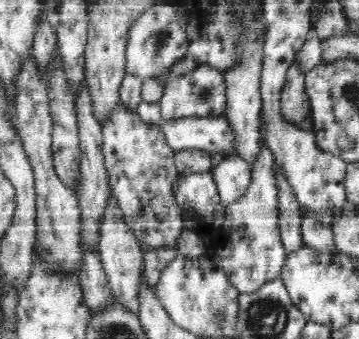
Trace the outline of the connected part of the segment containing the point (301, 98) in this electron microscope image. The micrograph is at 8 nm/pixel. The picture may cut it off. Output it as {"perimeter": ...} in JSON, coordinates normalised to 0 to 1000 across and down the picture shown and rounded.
{"perimeter":[[[827,174],[805,198],[797,224],[783,271],[783,336],[816,378],[869,389],[866,310],[850,268],[850,215],[833,204]]]}

